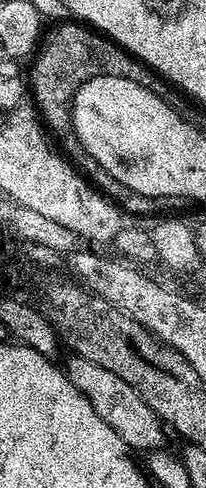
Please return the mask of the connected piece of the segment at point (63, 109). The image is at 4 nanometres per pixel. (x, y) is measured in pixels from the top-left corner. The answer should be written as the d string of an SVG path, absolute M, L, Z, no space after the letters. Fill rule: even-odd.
M73 19L54 24L52 27L54 29L46 28L42 32L31 57L33 66L27 69L27 89L31 97L33 93L33 101L37 104L36 116L50 134L61 133L64 129L66 132L70 128L71 102L75 91L83 83L87 83L87 79L99 75L119 75L119 79L131 79L131 83L147 87L147 91L159 95L174 107L180 106L180 101L183 101L182 94L165 78L137 57L131 56L126 49L98 33L96 29L86 27Z

